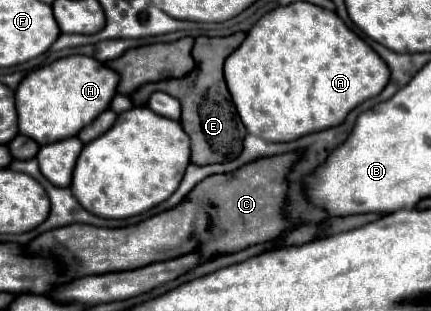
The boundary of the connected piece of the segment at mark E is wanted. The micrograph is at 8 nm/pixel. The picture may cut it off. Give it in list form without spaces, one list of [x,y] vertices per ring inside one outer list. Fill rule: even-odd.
[[[237,32],[227,38],[199,36],[193,46],[195,70],[177,82],[181,92],[173,92],[173,96],[181,102],[181,126],[191,136],[191,164],[205,166],[213,162],[231,162],[231,158],[239,156],[243,150],[247,130],[239,120],[239,114],[235,112],[235,106],[223,80],[223,62],[237,46],[241,46],[243,40],[243,32]]]

